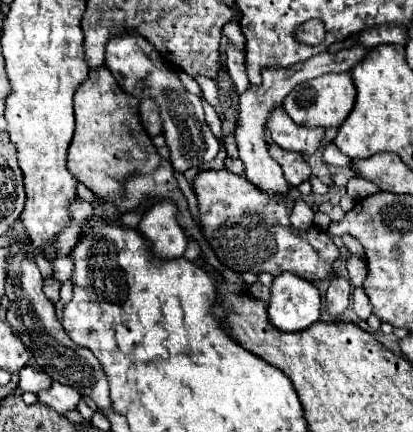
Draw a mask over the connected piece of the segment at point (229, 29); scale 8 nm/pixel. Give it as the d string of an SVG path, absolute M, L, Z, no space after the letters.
M229 21L229 23L223 25L223 37L227 37L227 43L229 45L237 45L237 47L243 47L245 45L245 37L241 33L237 21Z

